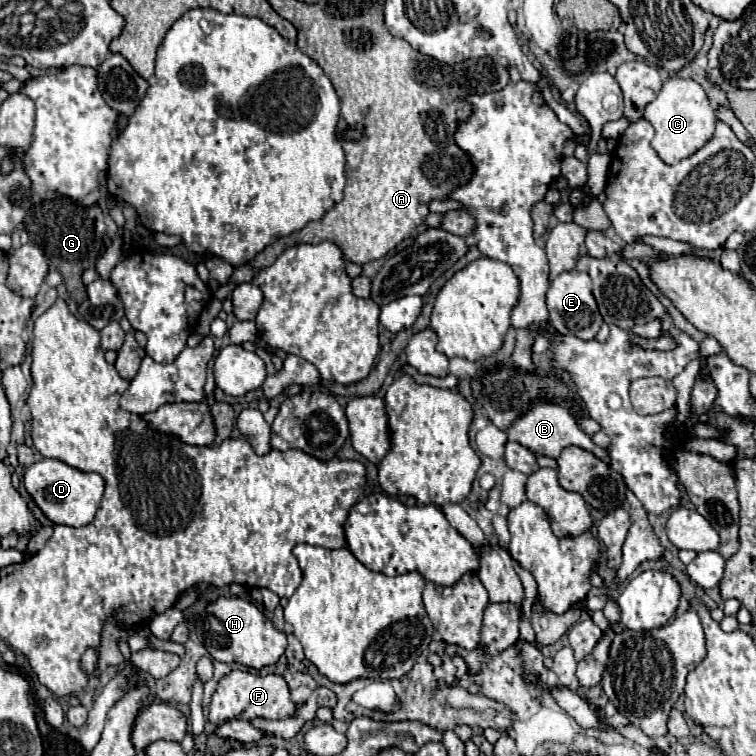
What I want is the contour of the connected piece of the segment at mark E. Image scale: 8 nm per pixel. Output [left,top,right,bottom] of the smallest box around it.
[546,270,602,340]

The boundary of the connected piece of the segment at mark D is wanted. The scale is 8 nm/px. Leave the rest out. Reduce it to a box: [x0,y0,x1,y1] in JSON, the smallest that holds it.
[24,460,104,526]

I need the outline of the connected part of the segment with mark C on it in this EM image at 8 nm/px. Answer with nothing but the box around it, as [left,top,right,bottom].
[644,76,716,164]

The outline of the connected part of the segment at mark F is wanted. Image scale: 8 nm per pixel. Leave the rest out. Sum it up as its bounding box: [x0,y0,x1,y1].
[208,670,296,726]

